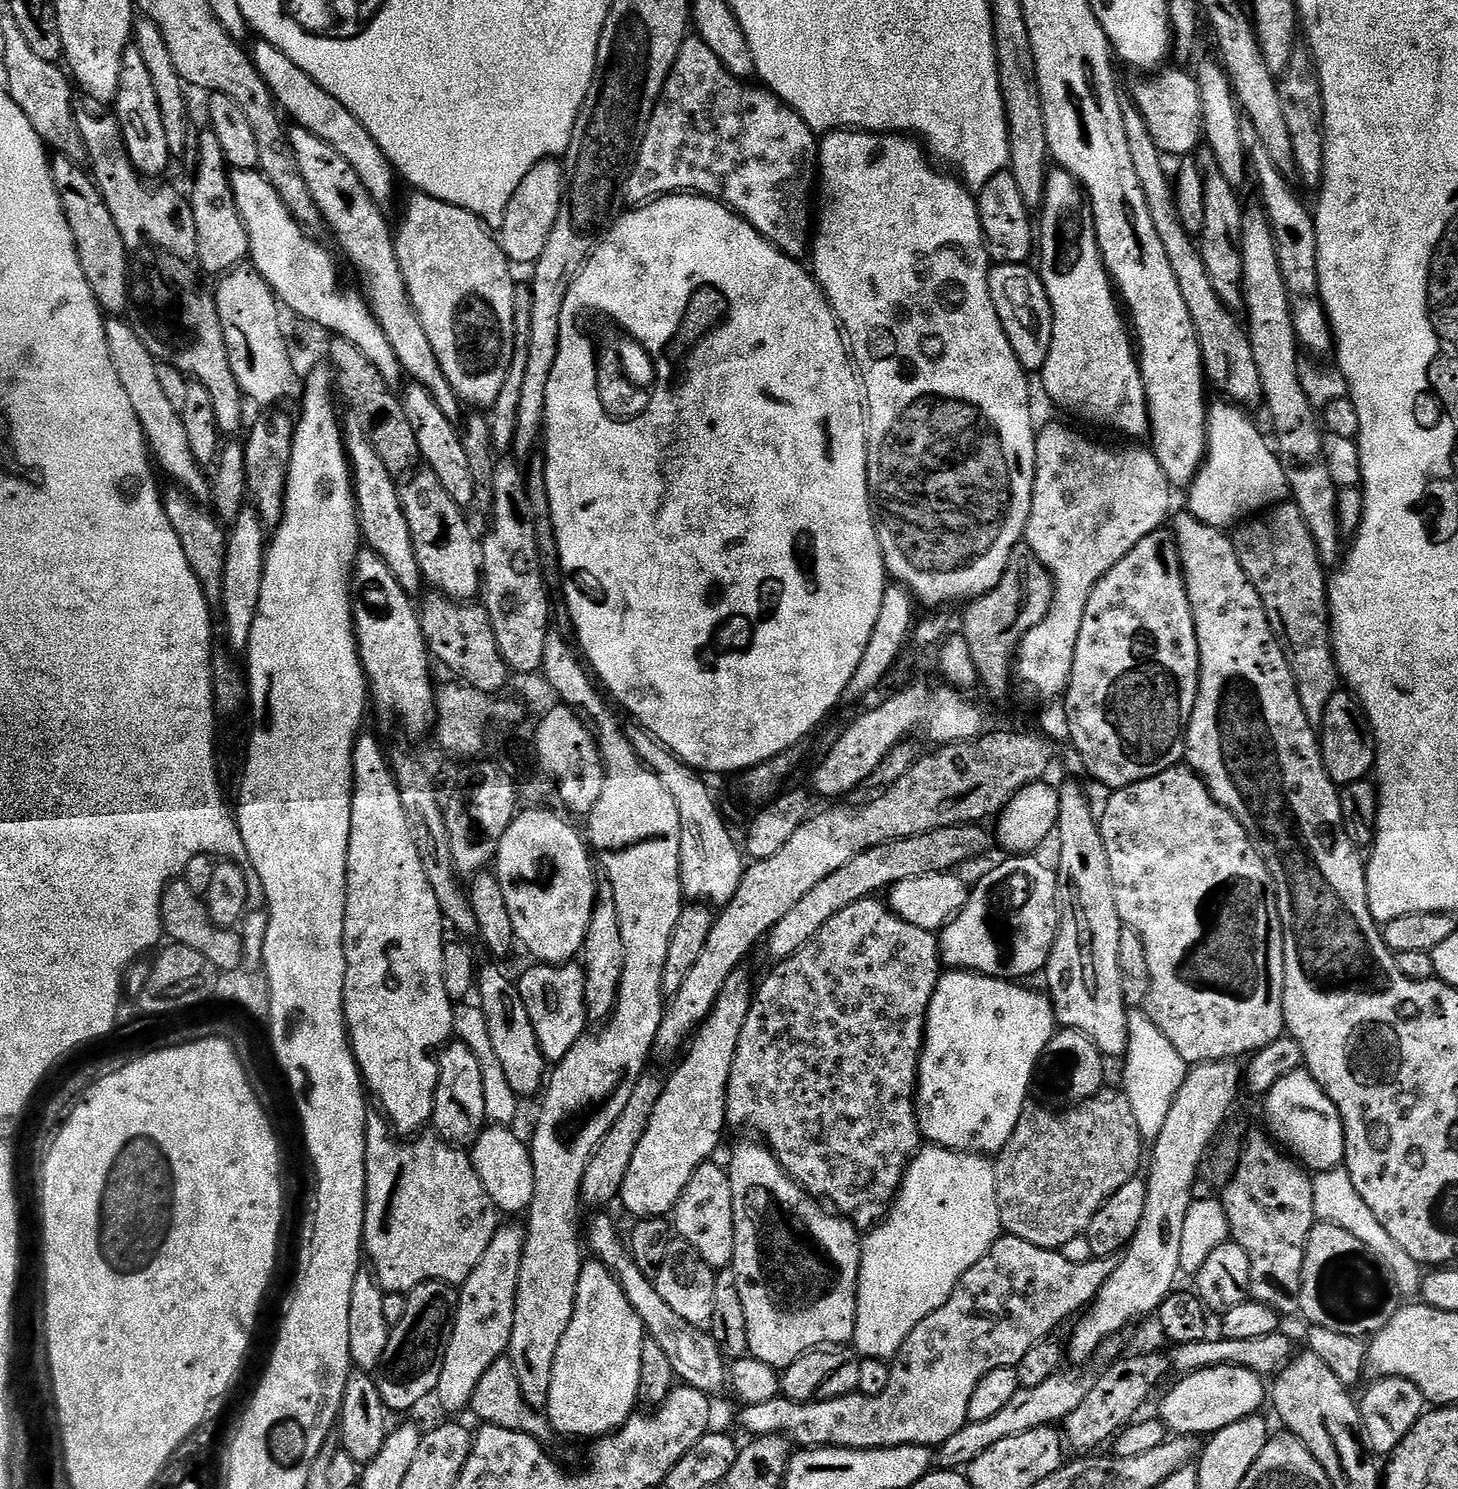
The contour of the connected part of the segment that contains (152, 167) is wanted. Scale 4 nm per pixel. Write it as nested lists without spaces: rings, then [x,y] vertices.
[[[135,46],[129,47],[124,55],[120,92],[114,101],[114,115],[120,124],[120,133],[124,139],[126,150],[130,154],[130,162],[145,178],[160,178],[172,160],[172,144],[170,134],[162,126],[162,110],[158,110],[158,93],[154,90],[154,81],[150,78],[150,70],[146,61]]]

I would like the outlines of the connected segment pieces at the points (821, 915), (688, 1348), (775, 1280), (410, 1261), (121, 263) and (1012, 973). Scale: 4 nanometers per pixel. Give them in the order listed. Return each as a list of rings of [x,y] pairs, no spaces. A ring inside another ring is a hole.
[[[975,823],[961,824],[955,828],[939,828],[926,834],[880,843],[866,852],[860,852],[859,856],[852,858],[846,866],[828,875],[818,886],[814,886],[785,918],[775,924],[766,937],[768,952],[775,961],[788,959],[813,940],[830,918],[834,918],[835,914],[840,914],[854,902],[869,899],[893,888],[898,882],[906,882],[906,878],[918,878],[931,872],[952,872],[959,864],[982,855],[991,844],[994,844],[993,833]]]
[[[596,1216],[592,1225],[586,1228],[586,1248],[592,1251],[591,1255],[606,1265],[616,1278],[617,1284],[626,1294],[632,1309],[644,1324],[644,1331],[670,1358],[670,1366],[674,1366],[677,1377],[687,1387],[696,1388],[700,1392],[715,1394],[726,1388],[726,1361],[720,1354],[719,1347],[711,1335],[703,1328],[696,1328],[688,1324],[666,1302],[662,1302],[662,1294],[658,1294],[655,1283],[645,1273],[640,1271],[632,1258],[629,1245],[620,1241],[616,1233],[616,1224],[608,1216]]]
[[[740,1144],[732,1152],[732,1161],[726,1164],[730,1178],[730,1190],[734,1198],[734,1258],[730,1271],[736,1276],[738,1290],[742,1298],[742,1308],[746,1310],[746,1330],[748,1331],[748,1350],[753,1360],[761,1360],[771,1368],[789,1368],[799,1356],[807,1352],[823,1349],[825,1346],[848,1346],[854,1338],[856,1325],[856,1284],[860,1281],[861,1233],[855,1224],[831,1211],[823,1212],[813,1197],[809,1196],[795,1180],[791,1180],[784,1167],[776,1160],[771,1147],[760,1144]]]
[[[372,1114],[368,1117],[364,1251],[367,1259],[372,1259],[371,1271],[385,1293],[407,1294],[429,1280],[462,1285],[482,1261],[498,1229],[498,1209],[482,1179],[475,1173],[471,1155],[435,1135],[423,1136],[411,1142],[401,1142],[390,1131],[383,1115]]]
[[[85,169],[80,174],[80,208],[67,208],[65,214],[74,234],[83,273],[101,309],[112,316],[123,315],[132,302],[130,276],[128,280],[128,245],[115,225],[95,180]]]
[[[1016,854],[1004,858],[997,868],[992,868],[971,889],[963,910],[939,933],[941,961],[949,969],[978,972],[982,976],[996,976],[999,980],[1023,981],[1023,976],[1043,973],[1050,958],[1050,950],[1060,929],[1058,903],[1058,876],[1032,854]],[[1008,884],[1020,884],[1020,896]]]

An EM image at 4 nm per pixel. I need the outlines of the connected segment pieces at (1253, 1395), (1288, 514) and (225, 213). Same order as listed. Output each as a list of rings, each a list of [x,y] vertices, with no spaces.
[[[1223,1364],[1214,1368],[1207,1368],[1201,1372],[1189,1372],[1179,1377],[1180,1381],[1169,1390],[1160,1404],[1159,1419],[1164,1421],[1169,1433],[1181,1436],[1207,1437],[1213,1432],[1222,1430],[1234,1422],[1247,1416],[1255,1416],[1266,1404],[1266,1384],[1257,1372],[1246,1370],[1237,1364]]]
[[[1294,502],[1275,505],[1263,514],[1241,523],[1234,532],[1236,553],[1246,570],[1249,580],[1255,584],[1262,598],[1262,606],[1266,610],[1266,618],[1270,622],[1276,640],[1282,646],[1286,658],[1290,662],[1290,670],[1296,679],[1298,698],[1302,702],[1302,710],[1306,710],[1306,718],[1314,726],[1320,725],[1324,717],[1326,705],[1330,698],[1341,687],[1340,671],[1336,669],[1336,656],[1332,652],[1332,626],[1328,610],[1328,580],[1326,565],[1320,560],[1314,538]]]
[[[201,135],[201,156],[192,181],[190,199],[194,210],[194,222],[198,226],[198,250],[196,257],[210,275],[223,277],[233,269],[239,269],[249,259],[248,231],[232,193],[232,178],[224,151],[216,136]]]

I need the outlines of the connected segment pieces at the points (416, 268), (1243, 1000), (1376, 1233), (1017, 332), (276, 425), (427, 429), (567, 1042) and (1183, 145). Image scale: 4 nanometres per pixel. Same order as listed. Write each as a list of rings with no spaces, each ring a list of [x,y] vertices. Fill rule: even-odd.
[[[416,190],[404,204],[400,225],[394,228],[398,266],[412,299],[412,309],[434,346],[438,366],[465,405],[491,406],[506,386],[506,374],[514,362],[516,349],[516,284],[512,281],[513,265],[495,235],[479,216],[450,202],[436,200]]]
[[[1187,766],[1168,768],[1162,774],[1151,776],[1145,780],[1134,782],[1125,788],[1117,788],[1099,817],[1100,833],[1106,846],[1106,858],[1110,858],[1110,870],[1114,882],[1114,906],[1118,906],[1120,923],[1140,937],[1146,950],[1146,966],[1148,967],[1148,1017],[1170,1038],[1170,1046],[1182,1054],[1184,1063],[1189,1066],[1209,1064],[1215,1060],[1236,1060],[1251,1057],[1263,1052],[1266,1046],[1273,1044],[1285,1035],[1284,1007],[1284,931],[1280,925],[1278,914],[1277,889],[1270,871],[1270,865],[1256,846],[1256,841],[1248,835],[1247,830],[1230,812],[1212,797],[1203,776],[1196,775]]]
[[[1339,1167],[1332,1168],[1329,1172],[1319,1173],[1312,1181],[1312,1201],[1317,1221],[1340,1226],[1342,1230],[1346,1230],[1354,1238],[1358,1238],[1358,1242],[1365,1244],[1373,1257],[1387,1271],[1388,1268],[1392,1271],[1392,1280],[1396,1283],[1398,1291],[1405,1292],[1408,1298],[1415,1297],[1412,1295],[1415,1292],[1417,1295],[1421,1291],[1421,1265],[1417,1264],[1414,1258],[1410,1258],[1410,1254],[1406,1254],[1406,1250],[1402,1250],[1402,1246],[1398,1246],[1398,1242],[1394,1242],[1394,1238],[1390,1238],[1390,1234],[1386,1234],[1382,1222],[1378,1222],[1378,1218],[1374,1218],[1374,1210],[1370,1210],[1370,1206],[1366,1206],[1366,1202],[1362,1202],[1362,1196],[1358,1194],[1358,1190],[1354,1190],[1354,1184],[1350,1182],[1350,1174],[1347,1170]]]
[[[996,264],[989,271],[988,285],[998,318],[1010,338],[1010,346],[1029,374],[1039,373],[1050,354],[1052,341],[1052,303],[1040,280],[1039,271],[1028,264]]]
[[[284,412],[264,416],[252,429],[249,427],[248,440],[244,447],[247,495],[253,500],[255,511],[265,525],[275,526],[284,517],[284,491],[288,485],[288,467],[292,457],[293,417]]]
[[[409,383],[409,388],[402,392],[406,418],[410,418],[410,426],[414,426],[414,434],[418,438],[420,454],[427,471],[432,472],[438,478],[438,482],[447,492],[457,498],[468,496],[474,492],[476,478],[470,470],[470,460],[466,458],[466,450],[463,449],[461,433],[452,425],[453,417],[434,402],[430,390],[426,390],[421,384]]]
[[[543,962],[528,968],[518,979],[520,997],[530,1014],[534,1034],[544,1051],[548,1062],[559,1062],[580,1041],[589,1027],[588,1019],[588,986],[586,973],[579,963],[569,962],[563,966],[553,966]]]
[[[1168,68],[1148,74],[1130,89],[1130,95],[1140,108],[1142,118],[1146,120],[1150,134],[1161,154],[1165,157],[1180,156],[1188,158],[1202,144],[1204,131],[1204,114],[1202,94],[1195,75],[1180,68]],[[1165,71],[1165,72],[1164,72]],[[1157,75],[1157,76],[1156,76]]]

